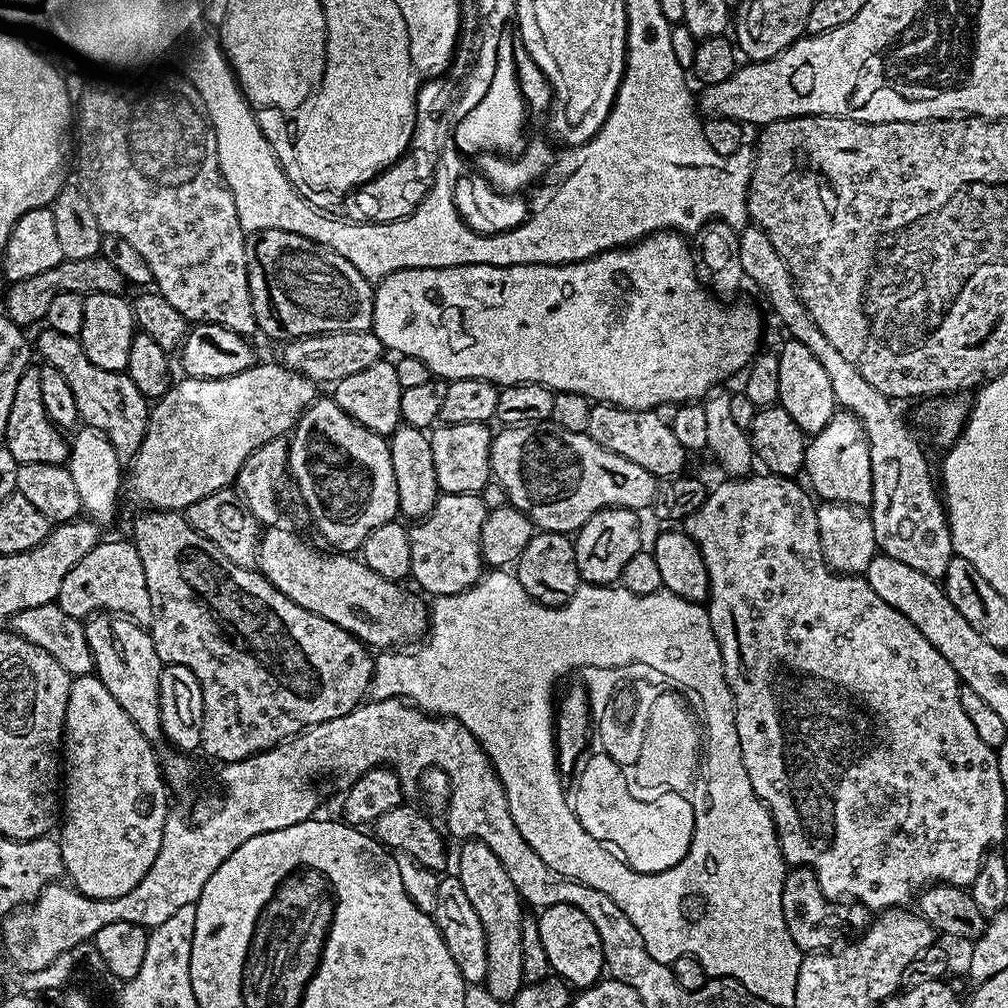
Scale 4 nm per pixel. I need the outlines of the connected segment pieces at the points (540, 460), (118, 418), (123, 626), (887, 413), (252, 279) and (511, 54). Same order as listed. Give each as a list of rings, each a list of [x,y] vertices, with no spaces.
[[[524,424],[521,428],[513,428],[504,426],[499,429],[492,437],[492,474],[494,480],[505,488],[508,496],[508,503],[512,507],[522,510],[522,514],[526,514],[533,522],[533,525],[542,532],[563,532],[565,534],[575,534],[580,531],[586,521],[601,512],[603,508],[631,508],[633,510],[641,510],[640,508],[651,509],[656,503],[656,490],[658,487],[657,477],[650,474],[650,470],[642,470],[642,466],[630,462],[630,458],[622,458],[622,454],[614,454],[610,450],[606,450],[602,446],[598,446],[598,442],[594,442],[588,437],[587,432],[571,432],[570,430],[562,430],[555,426],[545,426],[544,424]]]
[[[45,327],[44,333],[34,340],[34,348],[40,351],[40,360],[52,364],[66,382],[70,382],[70,391],[74,393],[74,402],[78,402],[78,414],[81,421],[88,426],[104,426],[100,424],[132,424],[133,449],[142,446],[142,438],[148,429],[150,404],[145,396],[134,386],[132,379],[124,372],[102,370],[102,366],[94,366],[90,358],[86,358],[86,350],[79,339],[66,334],[58,334],[58,330]]]
[[[98,612],[87,617],[84,637],[90,646],[94,674],[114,694],[114,702],[138,726],[149,742],[164,740],[162,714],[160,713],[160,670],[158,650],[154,650],[151,631],[145,625],[118,616],[114,612]]]
[[[749,226],[739,233],[738,258],[742,258],[742,270],[749,281],[753,280],[764,291],[776,316],[788,327],[788,336],[802,342],[822,362],[830,377],[834,398],[841,409],[852,412],[860,419],[870,442],[870,470],[872,471],[872,502],[870,515],[873,520],[877,549],[898,562],[906,562],[913,570],[919,570],[931,580],[939,581],[946,574],[953,558],[952,535],[948,529],[946,508],[942,503],[938,484],[932,481],[932,468],[920,449],[914,433],[900,417],[895,403],[886,394],[874,390],[851,362],[818,330],[814,318],[800,300],[800,293],[782,254],[774,248],[774,242],[760,228]]]
[[[262,230],[255,233],[248,244],[248,285],[250,286],[250,298],[252,299],[257,329],[261,333],[265,332],[268,336],[285,336],[284,340],[289,342],[300,337],[326,335],[328,332],[372,331],[374,298],[376,297],[373,281],[358,274],[358,270],[354,270],[354,266],[350,266],[350,262],[346,262],[346,258],[342,258],[342,254],[334,254],[334,250],[330,250],[310,238],[302,238],[302,234],[290,234],[290,230]]]
[[[506,30],[501,35],[493,82],[490,83],[486,96],[478,103],[477,108],[466,115],[462,122],[458,122],[455,130],[456,147],[459,148],[461,153],[512,154],[524,148],[526,141],[526,133],[524,134],[526,107],[520,79],[520,67],[522,66],[518,59],[521,57],[523,48],[522,38],[515,31]]]

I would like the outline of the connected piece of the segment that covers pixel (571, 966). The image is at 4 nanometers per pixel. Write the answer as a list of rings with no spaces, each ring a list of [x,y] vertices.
[[[559,904],[543,909],[538,916],[538,934],[542,934],[542,946],[546,950],[546,958],[550,958],[552,972],[568,981],[573,989],[591,988],[605,975],[602,938],[598,938],[594,922],[590,922],[578,906]]]

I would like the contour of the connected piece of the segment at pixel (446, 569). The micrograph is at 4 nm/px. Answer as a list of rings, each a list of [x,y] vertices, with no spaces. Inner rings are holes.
[[[446,492],[436,499],[430,514],[411,525],[408,534],[411,579],[416,580],[415,587],[421,593],[432,598],[458,594],[480,581],[486,571],[482,554],[482,522],[486,522],[488,514],[489,510],[479,495]]]

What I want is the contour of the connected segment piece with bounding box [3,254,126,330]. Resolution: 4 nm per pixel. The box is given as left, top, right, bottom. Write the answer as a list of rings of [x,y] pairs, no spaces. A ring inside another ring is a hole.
[[[103,254],[94,258],[78,258],[64,260],[51,270],[42,270],[42,274],[34,274],[30,278],[13,280],[7,285],[8,293],[4,296],[4,308],[8,319],[13,320],[20,328],[31,329],[31,324],[46,321],[46,310],[50,310],[50,302],[60,294],[78,294],[85,297],[90,294],[114,294],[124,296],[126,281],[118,269],[110,266],[110,262]]]

